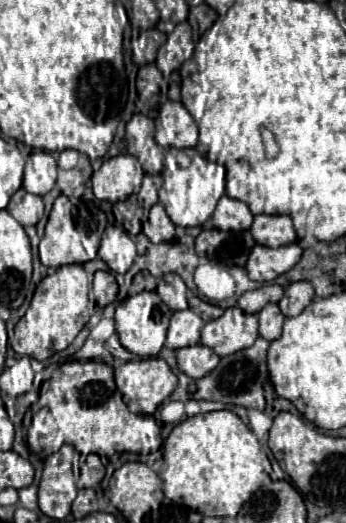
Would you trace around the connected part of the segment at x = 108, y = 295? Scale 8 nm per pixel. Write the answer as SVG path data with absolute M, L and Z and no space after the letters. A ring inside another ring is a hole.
M97 271L95 279L93 279L93 293L95 293L95 301L99 307L105 307L109 303L115 301L117 295L117 281L113 277L113 273L109 271Z

